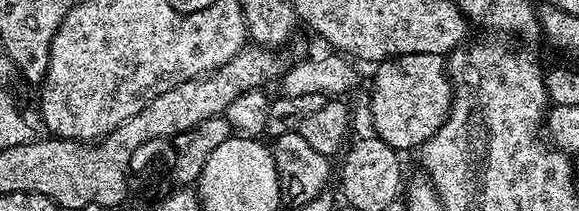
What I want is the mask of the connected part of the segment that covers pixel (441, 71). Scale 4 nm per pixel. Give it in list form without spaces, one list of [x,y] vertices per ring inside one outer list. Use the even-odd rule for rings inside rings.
[[[402,54],[393,60],[381,60],[375,65],[376,77],[372,80],[371,131],[391,148],[419,149],[446,122],[452,111],[452,81],[448,79],[445,57],[438,54]]]

